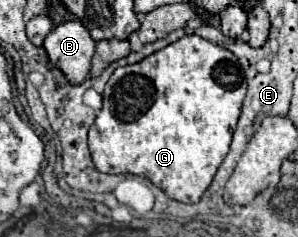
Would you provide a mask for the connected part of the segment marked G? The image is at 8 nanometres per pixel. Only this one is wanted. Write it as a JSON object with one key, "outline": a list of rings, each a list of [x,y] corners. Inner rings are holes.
{"outline":[[[196,34],[184,36],[142,62],[114,70],[102,92],[100,114],[88,130],[92,162],[104,174],[136,174],[162,188],[172,200],[194,204],[212,184],[218,166],[228,154],[244,96],[246,80],[236,56]]]}

